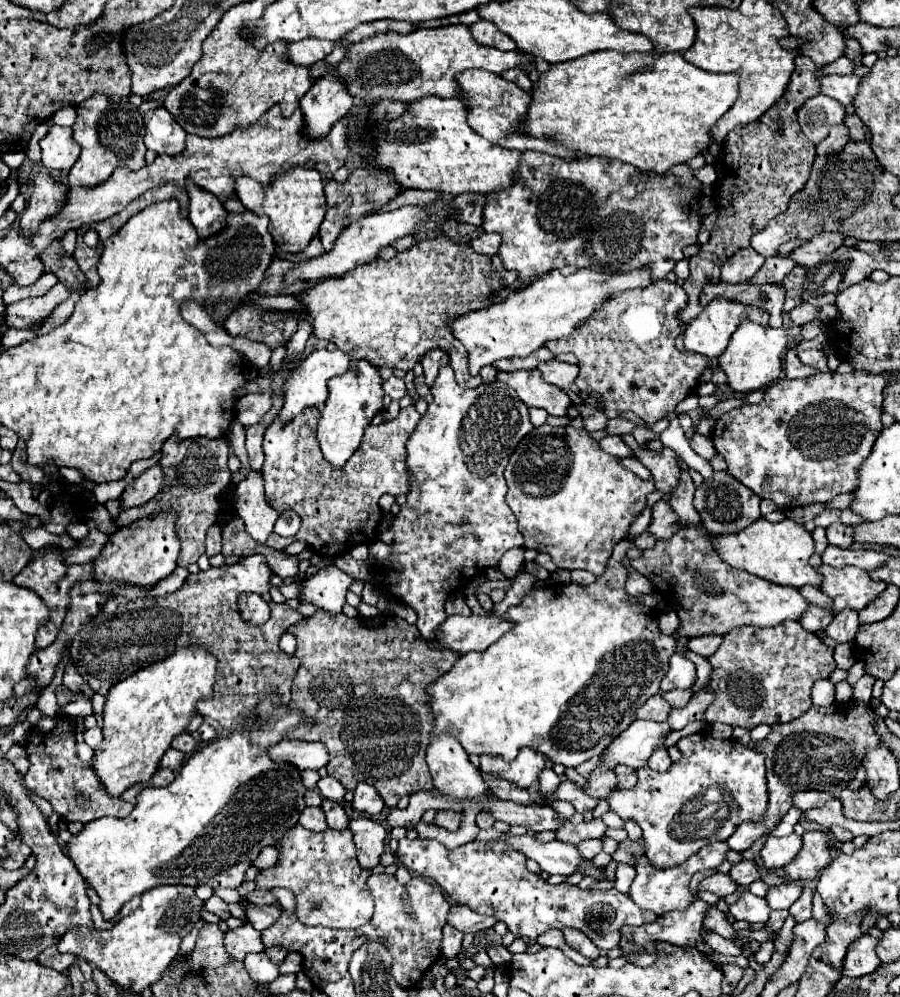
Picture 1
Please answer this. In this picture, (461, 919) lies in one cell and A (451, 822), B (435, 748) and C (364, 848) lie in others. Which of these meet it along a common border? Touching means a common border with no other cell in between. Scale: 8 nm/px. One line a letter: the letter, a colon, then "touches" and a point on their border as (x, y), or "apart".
A: apart
B: apart
C: apart

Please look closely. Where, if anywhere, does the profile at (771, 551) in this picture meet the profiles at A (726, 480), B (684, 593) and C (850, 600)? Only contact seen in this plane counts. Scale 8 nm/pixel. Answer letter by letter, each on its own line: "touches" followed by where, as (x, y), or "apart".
A: touches (735, 532)
B: touches (745, 570)
C: touches (821, 575)

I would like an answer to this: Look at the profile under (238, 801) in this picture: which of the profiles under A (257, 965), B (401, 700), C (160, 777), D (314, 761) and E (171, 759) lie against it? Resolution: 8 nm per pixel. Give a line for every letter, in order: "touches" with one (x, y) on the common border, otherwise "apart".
A: apart
B: touches (305, 715)
C: touches (162, 786)
D: touches (282, 761)
E: touches (182, 764)

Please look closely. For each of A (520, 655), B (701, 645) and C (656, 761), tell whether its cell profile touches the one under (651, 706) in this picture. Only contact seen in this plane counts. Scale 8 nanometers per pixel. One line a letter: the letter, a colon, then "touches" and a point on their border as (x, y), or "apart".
A: touches (643, 703)
B: apart
C: apart

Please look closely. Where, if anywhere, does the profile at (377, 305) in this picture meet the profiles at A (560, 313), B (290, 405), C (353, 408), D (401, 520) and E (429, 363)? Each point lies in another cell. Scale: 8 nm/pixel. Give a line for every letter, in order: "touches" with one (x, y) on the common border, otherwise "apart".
A: touches (461, 341)
B: touches (348, 350)
C: touches (368, 362)
D: touches (457, 380)
E: touches (439, 349)

